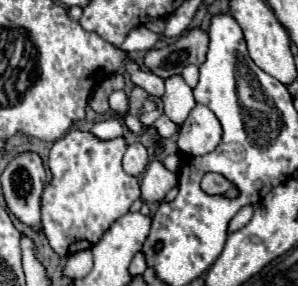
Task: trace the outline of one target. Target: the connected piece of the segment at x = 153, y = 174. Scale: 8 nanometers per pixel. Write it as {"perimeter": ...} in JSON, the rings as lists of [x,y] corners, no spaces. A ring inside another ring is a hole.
{"perimeter":[[[152,160],[146,166],[140,190],[142,190],[142,200],[148,202],[160,202],[166,192],[170,192],[174,186],[178,184],[178,178],[174,172],[166,170],[166,166],[162,164],[162,160]]]}

